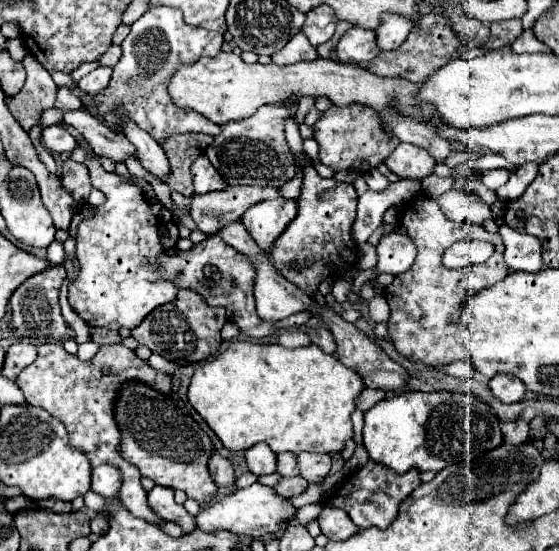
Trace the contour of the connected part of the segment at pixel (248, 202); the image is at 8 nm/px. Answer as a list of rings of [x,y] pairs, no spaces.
[[[234,185],[224,191],[212,191],[206,195],[192,197],[192,219],[200,227],[202,233],[214,235],[222,225],[230,225],[230,221],[240,221],[246,209],[252,205],[276,199],[280,193],[274,187],[244,187]]]

